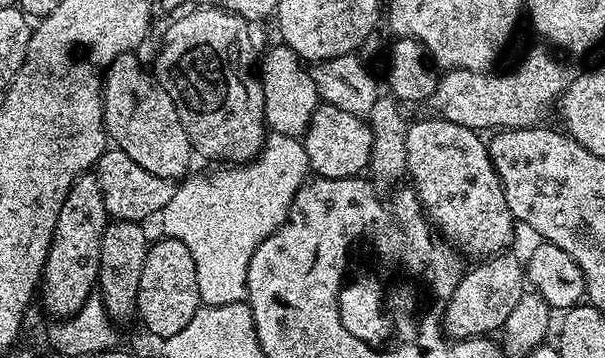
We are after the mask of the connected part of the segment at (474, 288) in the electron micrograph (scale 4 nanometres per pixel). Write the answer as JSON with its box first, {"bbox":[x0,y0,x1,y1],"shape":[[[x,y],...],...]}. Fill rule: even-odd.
{"bbox":[442,253,527,340],"shape":[[[498,253],[482,260],[481,265],[470,272],[468,270],[457,283],[445,310],[442,311],[442,330],[450,340],[482,338],[492,334],[491,331],[495,330],[494,332],[496,332],[504,326],[507,317],[515,309],[515,305],[519,303],[527,287],[527,277],[522,262],[520,265],[518,259],[509,254]]]}

